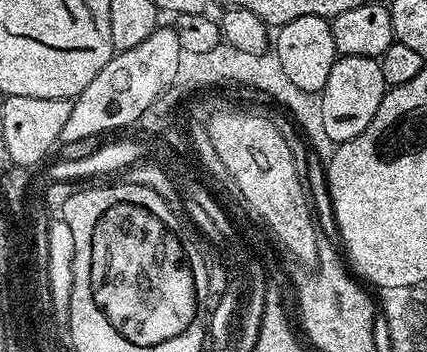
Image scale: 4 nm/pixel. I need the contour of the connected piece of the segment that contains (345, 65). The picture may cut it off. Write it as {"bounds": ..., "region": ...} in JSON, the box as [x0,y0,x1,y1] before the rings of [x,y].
{"bounds":[320,56,388,142],"region":[[[338,56],[332,66],[332,70],[328,74],[328,82],[322,87],[320,93],[325,133],[335,142],[351,140],[359,136],[364,130],[364,126],[368,126],[368,122],[372,122],[372,114],[376,114],[376,110],[380,110],[380,102],[384,98],[384,94],[387,90],[388,85],[382,73],[382,65],[375,57]]]}

